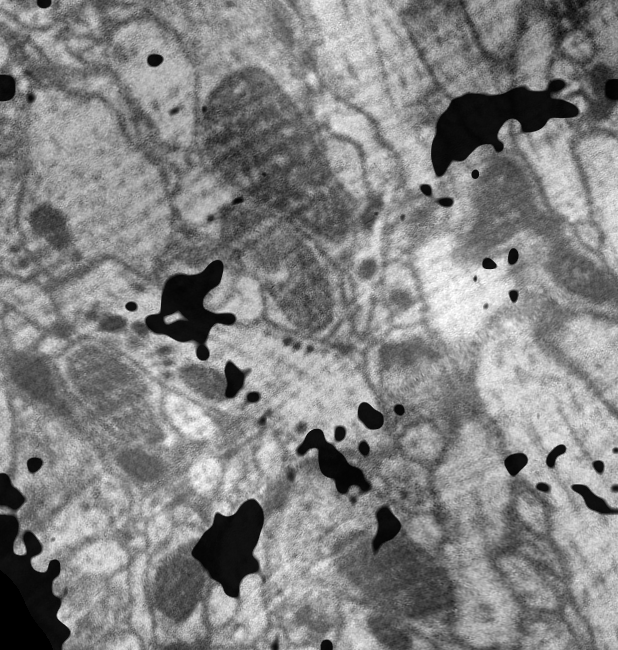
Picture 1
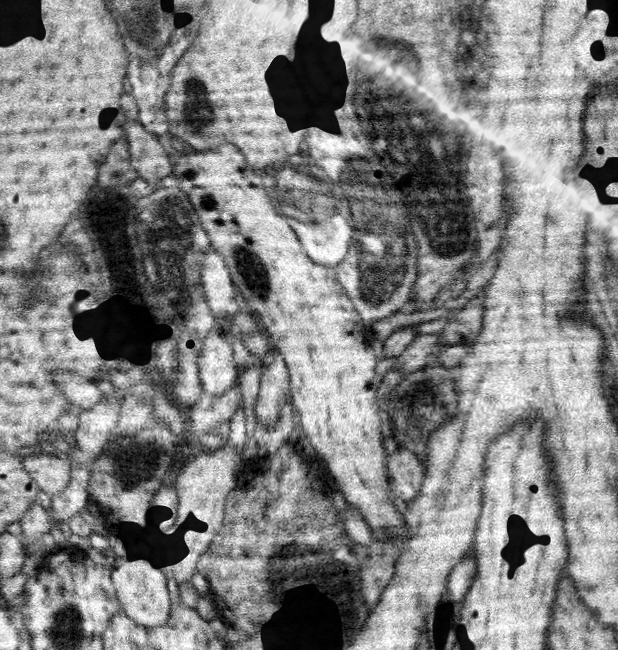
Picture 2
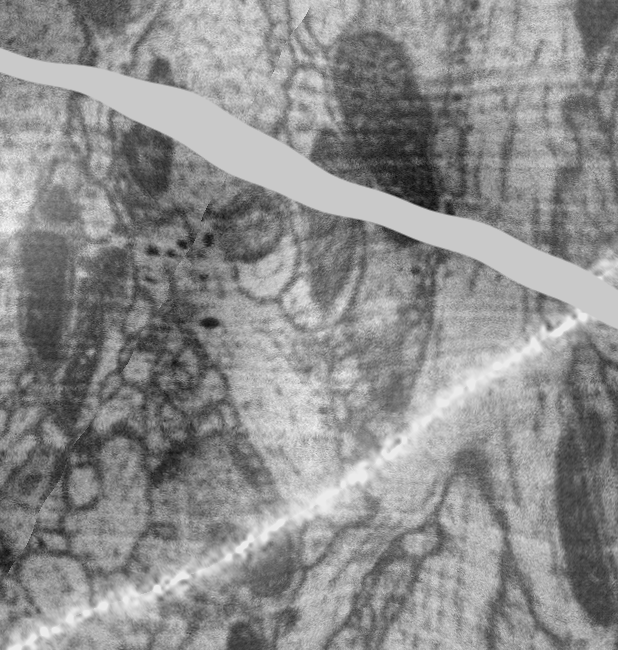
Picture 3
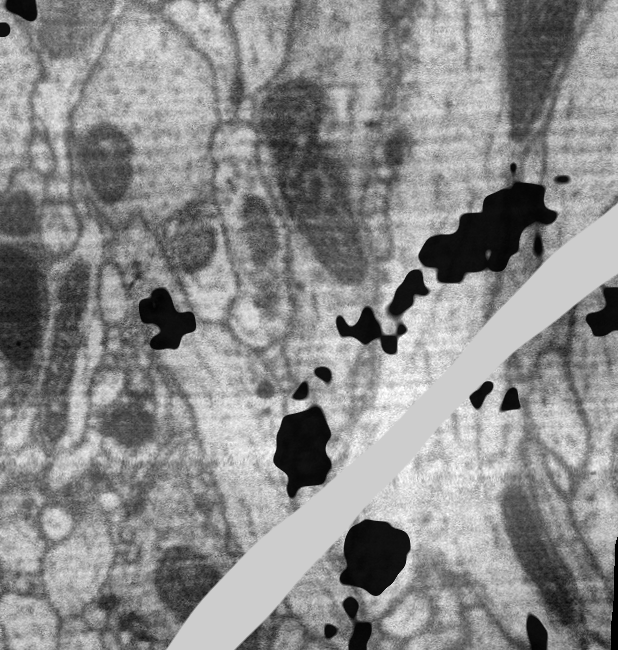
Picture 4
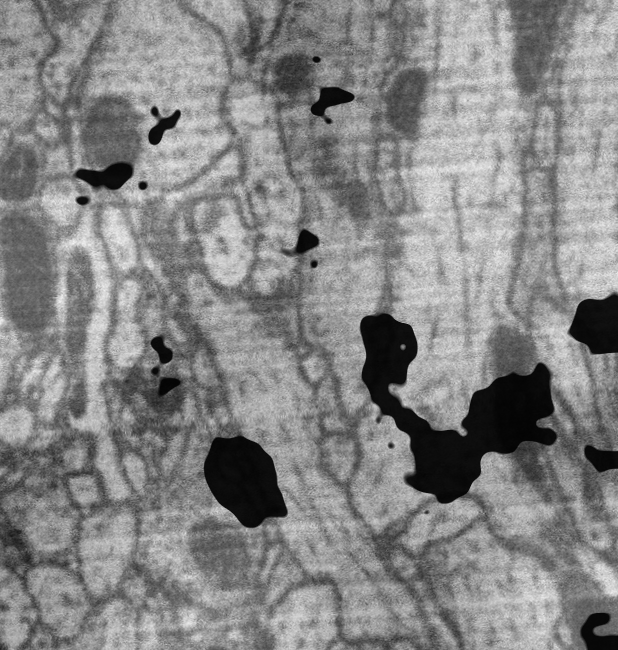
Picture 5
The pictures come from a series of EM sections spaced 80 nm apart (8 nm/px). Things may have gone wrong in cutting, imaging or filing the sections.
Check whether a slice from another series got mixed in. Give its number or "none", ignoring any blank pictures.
none

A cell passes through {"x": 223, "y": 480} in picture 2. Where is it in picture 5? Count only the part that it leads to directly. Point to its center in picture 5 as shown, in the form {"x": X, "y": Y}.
{"x": 107, "y": 541}

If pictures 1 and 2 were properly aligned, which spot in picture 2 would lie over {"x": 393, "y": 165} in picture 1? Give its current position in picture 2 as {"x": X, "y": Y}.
{"x": 521, "y": 201}

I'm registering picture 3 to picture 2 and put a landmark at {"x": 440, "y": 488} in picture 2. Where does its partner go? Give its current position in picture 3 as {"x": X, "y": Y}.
{"x": 397, "y": 476}

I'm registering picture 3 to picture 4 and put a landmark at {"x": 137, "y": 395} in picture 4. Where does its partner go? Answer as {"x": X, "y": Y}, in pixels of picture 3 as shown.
{"x": 177, "y": 367}

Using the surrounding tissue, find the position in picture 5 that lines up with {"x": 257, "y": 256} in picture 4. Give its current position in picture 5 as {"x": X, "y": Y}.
{"x": 275, "y": 219}

